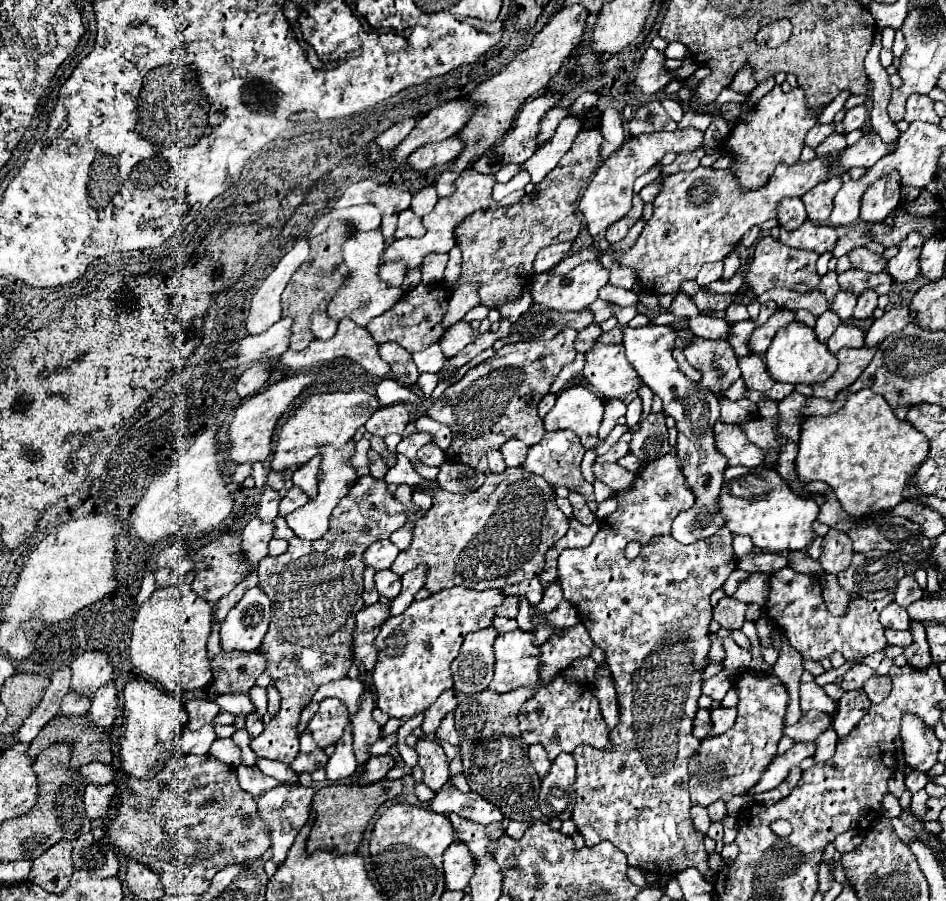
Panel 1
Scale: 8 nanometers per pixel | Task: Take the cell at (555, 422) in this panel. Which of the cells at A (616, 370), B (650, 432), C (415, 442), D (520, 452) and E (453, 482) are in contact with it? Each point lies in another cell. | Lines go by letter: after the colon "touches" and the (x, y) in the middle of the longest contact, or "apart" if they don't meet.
A: touches (597, 393)
B: apart
C: apart
D: apart
E: apart

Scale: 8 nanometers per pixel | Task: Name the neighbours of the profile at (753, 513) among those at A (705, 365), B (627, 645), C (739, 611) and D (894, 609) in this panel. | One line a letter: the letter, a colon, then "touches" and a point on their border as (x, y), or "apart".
A: apart
B: touches (729, 530)
C: apart
D: apart

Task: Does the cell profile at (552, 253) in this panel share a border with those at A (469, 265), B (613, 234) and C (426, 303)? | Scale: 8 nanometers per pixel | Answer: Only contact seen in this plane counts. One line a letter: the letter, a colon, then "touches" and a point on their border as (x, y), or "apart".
A: touches (541, 249)
B: apart
C: apart

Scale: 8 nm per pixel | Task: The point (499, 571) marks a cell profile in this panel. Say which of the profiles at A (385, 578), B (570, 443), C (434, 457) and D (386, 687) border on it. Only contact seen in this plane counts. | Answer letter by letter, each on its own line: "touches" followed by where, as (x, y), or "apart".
A: touches (395, 572)
B: touches (538, 475)
C: apart
D: touches (467, 588)

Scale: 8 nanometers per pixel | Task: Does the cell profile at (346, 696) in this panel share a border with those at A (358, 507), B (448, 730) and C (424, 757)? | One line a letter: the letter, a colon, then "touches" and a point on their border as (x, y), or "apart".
A: touches (327, 683)
B: apart
C: apart

